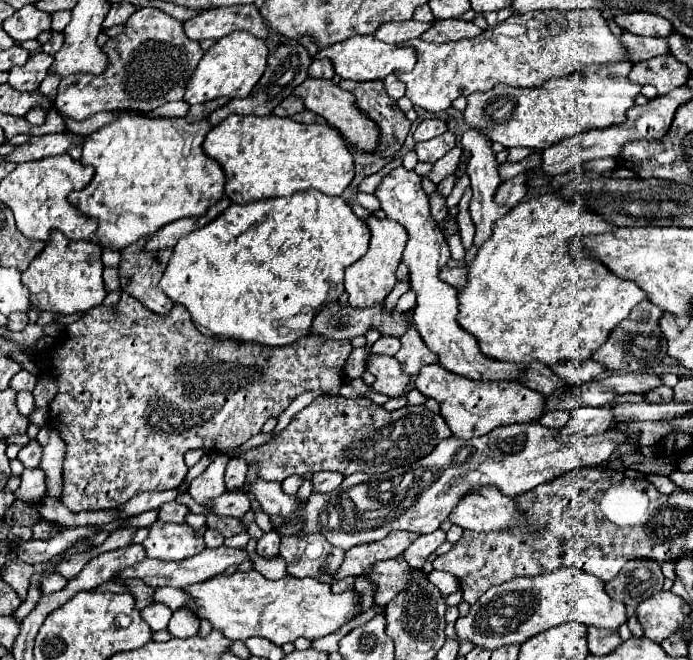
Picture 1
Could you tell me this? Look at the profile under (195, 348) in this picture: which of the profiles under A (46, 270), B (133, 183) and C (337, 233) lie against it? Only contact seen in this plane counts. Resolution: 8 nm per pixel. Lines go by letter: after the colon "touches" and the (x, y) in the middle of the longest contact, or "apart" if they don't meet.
A: touches (94, 307)
B: apart
C: touches (230, 339)

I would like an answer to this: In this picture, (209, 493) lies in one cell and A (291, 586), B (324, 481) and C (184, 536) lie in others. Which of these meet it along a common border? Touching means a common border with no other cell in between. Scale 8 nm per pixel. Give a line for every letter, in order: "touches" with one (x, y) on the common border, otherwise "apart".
A: apart
B: apart
C: apart

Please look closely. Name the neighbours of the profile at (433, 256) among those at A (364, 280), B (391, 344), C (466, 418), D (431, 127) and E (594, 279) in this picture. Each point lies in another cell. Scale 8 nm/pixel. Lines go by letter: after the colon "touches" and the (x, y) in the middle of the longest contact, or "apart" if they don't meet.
A: touches (405, 231)
B: apart
C: touches (473, 378)
D: apart
E: touches (478, 339)

